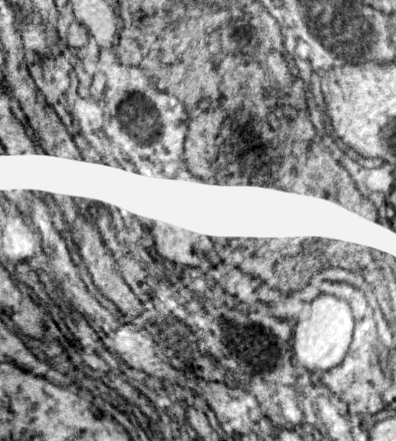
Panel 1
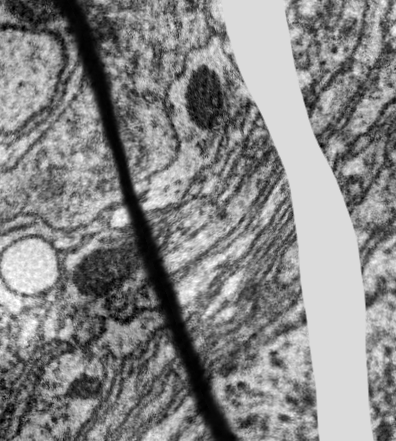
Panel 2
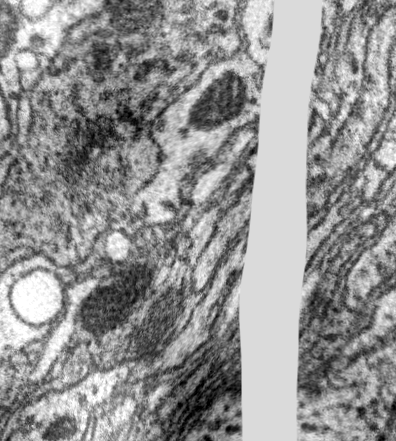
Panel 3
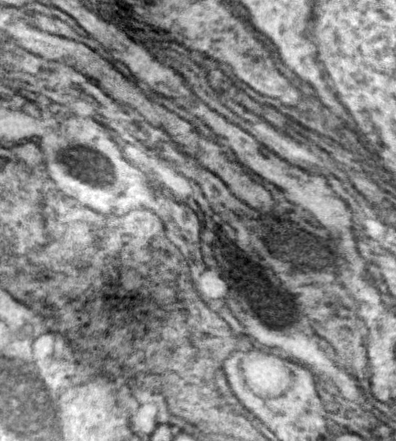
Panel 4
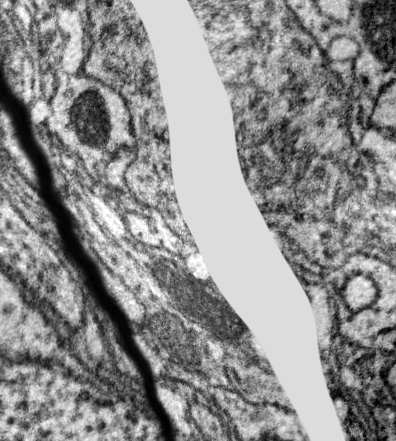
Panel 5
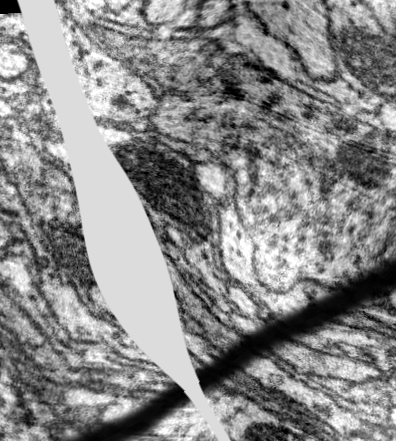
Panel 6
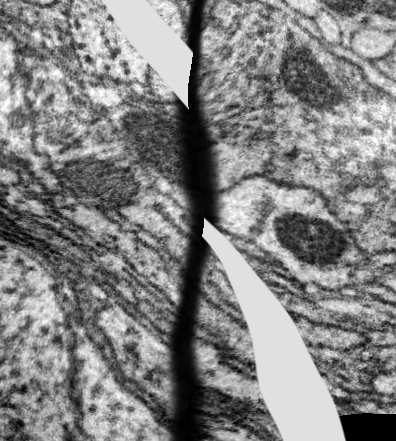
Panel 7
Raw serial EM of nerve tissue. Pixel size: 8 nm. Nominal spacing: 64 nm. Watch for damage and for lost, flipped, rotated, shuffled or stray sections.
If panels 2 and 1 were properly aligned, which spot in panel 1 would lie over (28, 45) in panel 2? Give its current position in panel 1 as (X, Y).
(360, 84)

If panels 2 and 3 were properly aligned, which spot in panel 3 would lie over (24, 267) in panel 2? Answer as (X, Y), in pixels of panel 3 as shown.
(33, 299)

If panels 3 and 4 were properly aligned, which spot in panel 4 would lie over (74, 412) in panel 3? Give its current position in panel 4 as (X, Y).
(388, 336)

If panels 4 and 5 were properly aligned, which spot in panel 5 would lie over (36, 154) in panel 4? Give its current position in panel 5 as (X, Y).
(93, 75)

